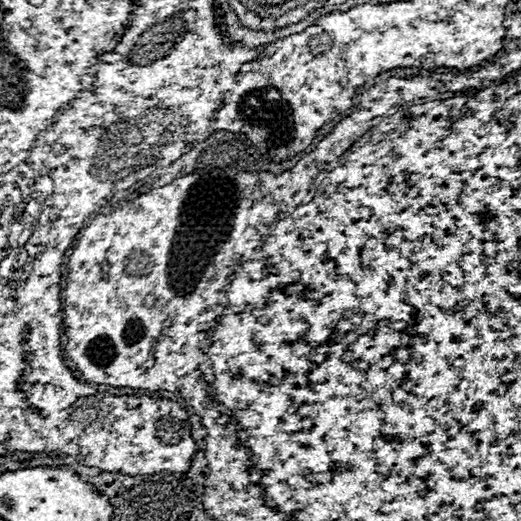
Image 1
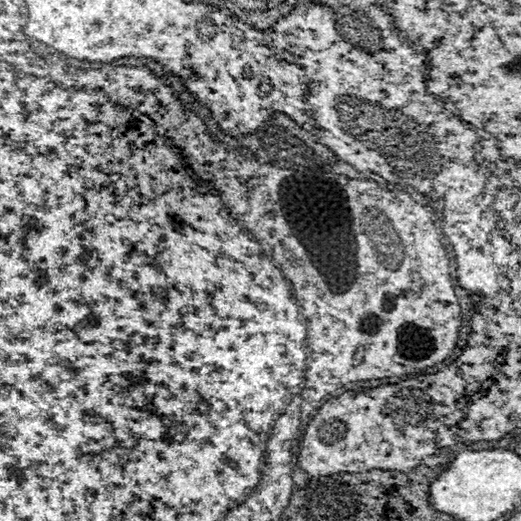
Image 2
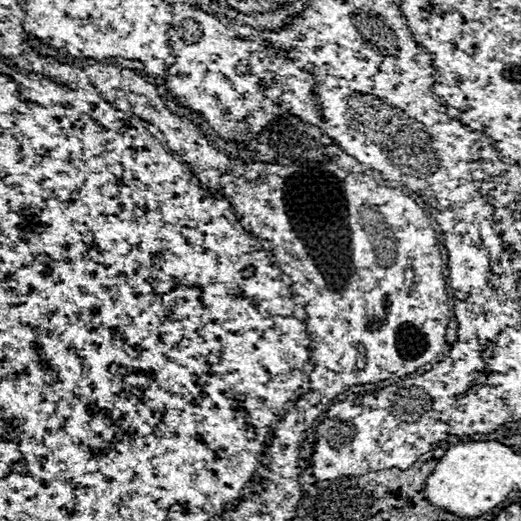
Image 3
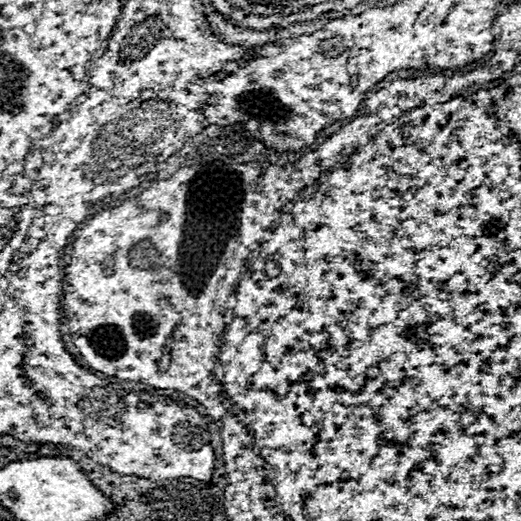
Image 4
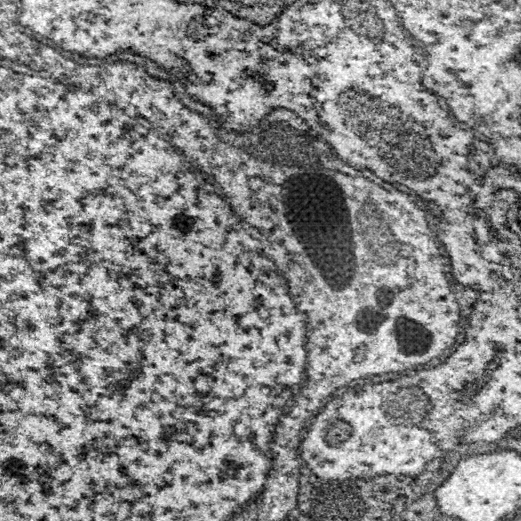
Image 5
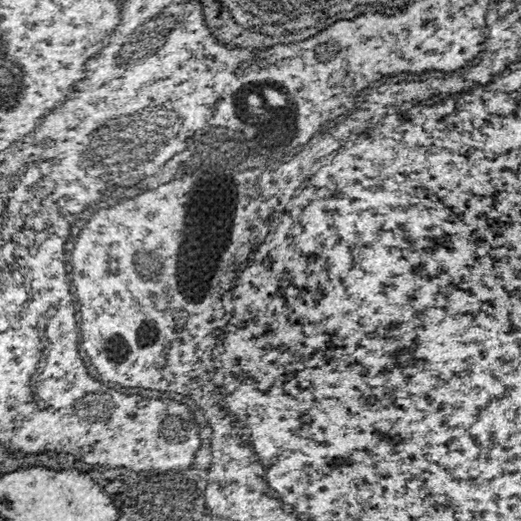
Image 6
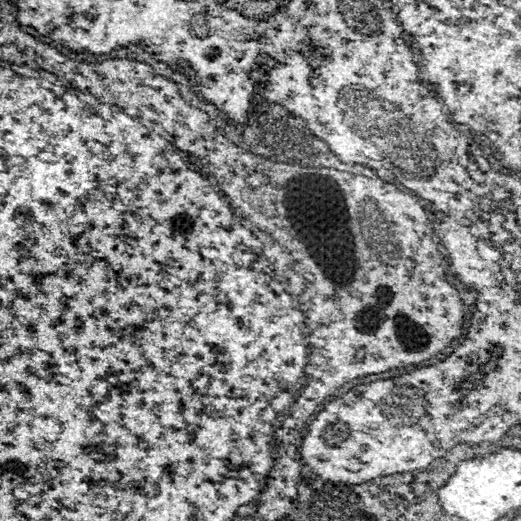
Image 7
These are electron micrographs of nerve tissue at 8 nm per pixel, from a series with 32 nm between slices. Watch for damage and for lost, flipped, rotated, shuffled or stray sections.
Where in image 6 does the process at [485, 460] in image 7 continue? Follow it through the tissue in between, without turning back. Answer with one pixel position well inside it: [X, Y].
[50, 505]

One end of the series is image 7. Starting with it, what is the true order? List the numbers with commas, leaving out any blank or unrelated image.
7, 5, 2, 3, 4, 1, 6

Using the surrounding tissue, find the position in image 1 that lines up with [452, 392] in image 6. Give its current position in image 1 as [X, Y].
[449, 390]

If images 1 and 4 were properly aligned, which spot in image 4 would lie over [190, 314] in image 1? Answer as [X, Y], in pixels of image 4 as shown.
[203, 317]

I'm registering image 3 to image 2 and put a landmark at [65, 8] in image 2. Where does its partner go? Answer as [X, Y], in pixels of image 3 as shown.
[60, 1]

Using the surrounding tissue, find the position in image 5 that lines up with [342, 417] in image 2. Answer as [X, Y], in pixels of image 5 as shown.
[347, 418]

